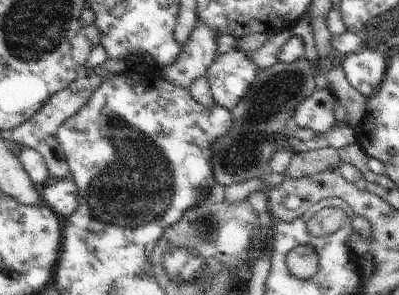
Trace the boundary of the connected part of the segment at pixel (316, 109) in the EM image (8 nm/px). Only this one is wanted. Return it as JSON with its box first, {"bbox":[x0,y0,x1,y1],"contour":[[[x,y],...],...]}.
{"bbox":[290,88,338,133],"contour":[[[329,88],[316,89],[297,107],[290,124],[315,133],[327,133],[337,124],[333,115],[335,101],[338,100]]]}

